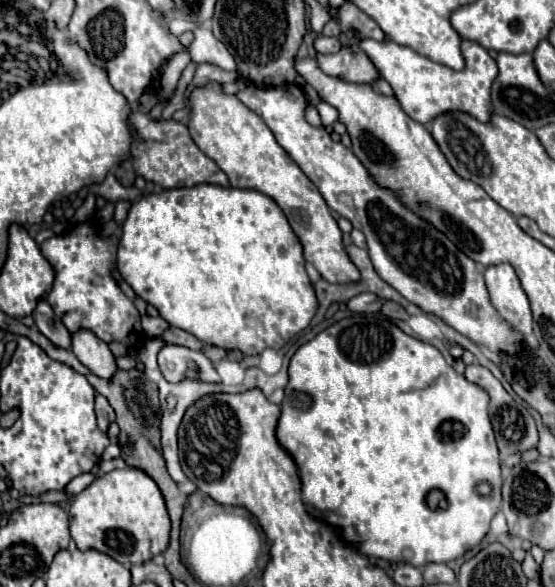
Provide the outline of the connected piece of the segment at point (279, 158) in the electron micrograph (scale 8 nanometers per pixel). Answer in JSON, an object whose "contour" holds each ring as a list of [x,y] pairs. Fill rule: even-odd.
{"contour":[[[217,83],[195,89],[191,93],[189,105],[189,133],[197,147],[201,147],[201,151],[205,151],[205,155],[209,155],[209,159],[213,159],[217,167],[221,167],[221,171],[229,177],[229,185],[241,189],[257,189],[271,197],[283,209],[287,221],[299,237],[305,259],[321,273],[325,281],[333,285],[357,283],[361,275],[357,275],[357,267],[353,267],[353,261],[349,255],[345,255],[343,233],[333,219],[325,199],[299,169],[299,165],[285,153],[285,149],[277,145],[263,119],[247,109],[235,95],[221,93],[221,85]]]}

